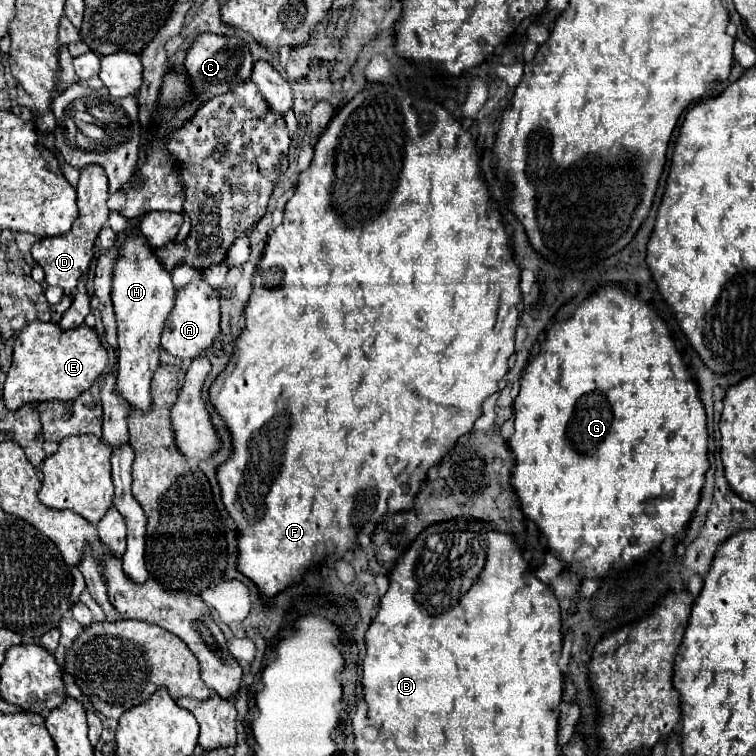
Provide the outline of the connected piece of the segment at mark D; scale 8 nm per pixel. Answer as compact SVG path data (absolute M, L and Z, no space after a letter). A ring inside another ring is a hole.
M96 164L86 166L80 170L80 182L76 186L76 203L78 207L78 218L74 222L74 226L61 236L44 237L40 242L36 242L32 246L32 258L44 268L46 274L46 282L50 286L60 286L64 290L64 294L72 294L78 286L78 280L88 272L90 262L94 258L94 240L98 238L98 232L104 228L104 224L108 222L108 180L102 168L98 168Z

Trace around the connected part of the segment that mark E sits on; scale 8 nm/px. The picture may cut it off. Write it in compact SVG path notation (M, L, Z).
M30 322L14 344L14 360L4 384L4 402L8 408L18 410L30 402L74 400L94 384L106 364L108 352L94 328L82 324L72 330L62 330L54 322Z

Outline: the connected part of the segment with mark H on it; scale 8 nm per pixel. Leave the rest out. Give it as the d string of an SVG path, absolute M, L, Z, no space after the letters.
M144 236L128 238L122 248L118 262L114 266L114 284L112 284L112 302L118 324L118 374L116 374L116 392L134 410L150 412L152 396L150 384L152 374L158 368L160 352L160 334L174 306L174 284L170 272L156 260L152 248Z

